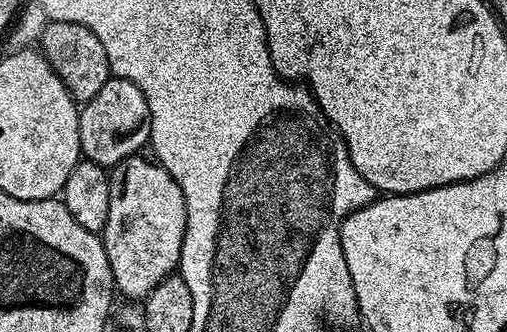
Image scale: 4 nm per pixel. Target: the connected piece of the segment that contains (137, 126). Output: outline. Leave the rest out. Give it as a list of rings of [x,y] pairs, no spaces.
[[[115,75],[108,81],[94,99],[83,102],[80,109],[80,151],[87,160],[96,165],[111,167],[119,161],[139,154],[140,149],[149,144],[150,111],[146,107],[146,99],[134,83]]]

